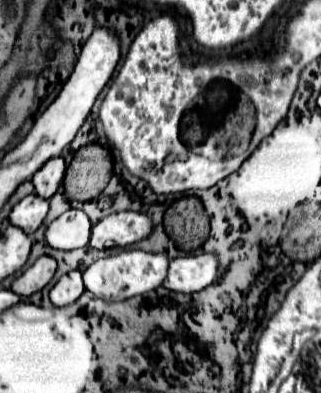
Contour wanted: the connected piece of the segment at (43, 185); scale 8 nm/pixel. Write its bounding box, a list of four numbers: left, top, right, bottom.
[34,157,66,199]

